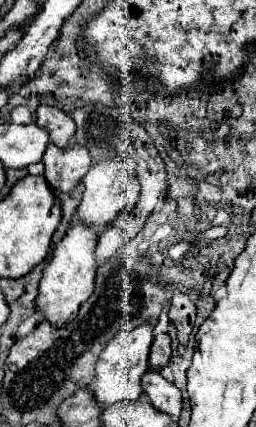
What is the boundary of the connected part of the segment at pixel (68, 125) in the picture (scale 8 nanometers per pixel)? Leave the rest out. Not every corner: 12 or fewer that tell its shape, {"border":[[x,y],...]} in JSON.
{"border":[[38,107],[36,125],[52,143],[68,149],[76,133],[72,117],[58,107]]}

